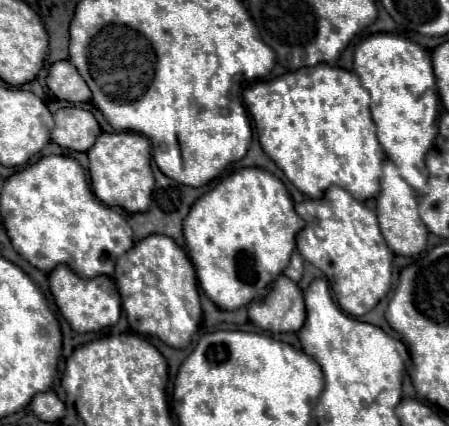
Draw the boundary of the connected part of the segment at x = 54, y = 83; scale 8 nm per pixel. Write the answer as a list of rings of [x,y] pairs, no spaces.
[[[70,61],[54,63],[48,69],[46,85],[58,101],[84,103],[84,101],[90,101],[90,95],[92,95],[88,85],[84,83],[84,79],[76,71],[76,67],[72,67]]]

